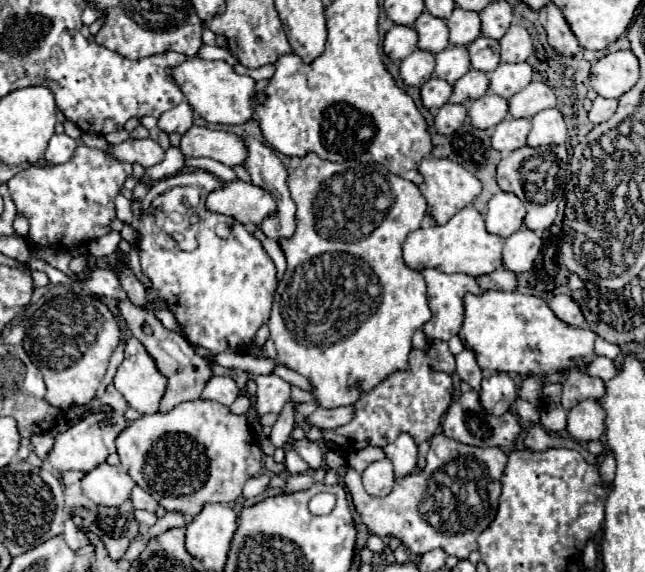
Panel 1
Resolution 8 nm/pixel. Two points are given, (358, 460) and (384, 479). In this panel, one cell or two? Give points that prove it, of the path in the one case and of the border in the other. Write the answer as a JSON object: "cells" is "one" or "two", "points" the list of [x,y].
{"cells":"two","points":[[362,474],[366,470],[366,467],[368,467],[368,465],[371,465],[372,463],[374,463],[374,461],[381,461],[382,459],[386,458]]}

